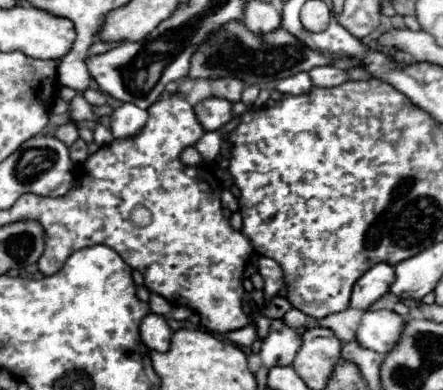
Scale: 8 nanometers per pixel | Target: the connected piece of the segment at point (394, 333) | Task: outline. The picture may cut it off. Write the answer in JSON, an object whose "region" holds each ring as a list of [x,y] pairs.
{"region":[[[388,309],[364,311],[360,327],[356,329],[356,341],[364,349],[372,349],[376,353],[388,353],[400,337],[404,327],[404,317],[396,315]]]}

